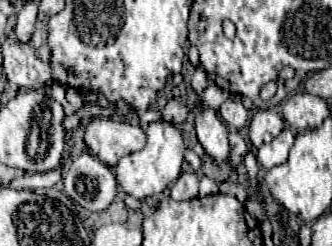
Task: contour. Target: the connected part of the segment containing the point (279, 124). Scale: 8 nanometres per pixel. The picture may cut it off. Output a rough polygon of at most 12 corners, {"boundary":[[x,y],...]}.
{"boundary":[[259,110],[251,118],[249,138],[259,148],[283,130],[277,110]]}

